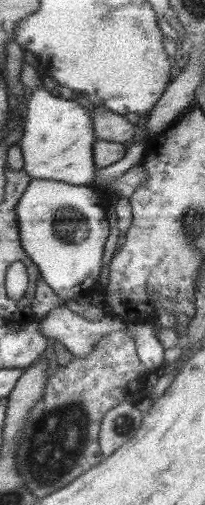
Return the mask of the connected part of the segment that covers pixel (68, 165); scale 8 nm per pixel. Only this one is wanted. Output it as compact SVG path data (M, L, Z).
M43 85L28 90L23 104L24 132L18 145L24 157L23 170L34 180L54 180L72 186L91 185L96 178L95 158L93 153L94 128L90 112L74 99L64 99L54 91L48 91Z

